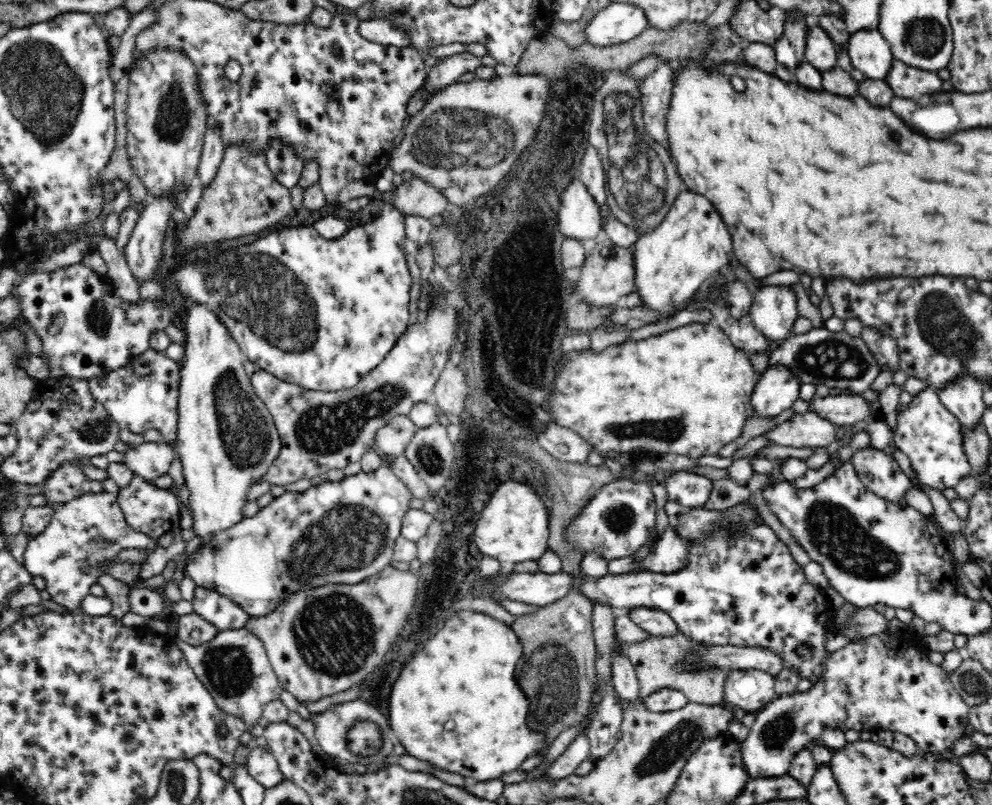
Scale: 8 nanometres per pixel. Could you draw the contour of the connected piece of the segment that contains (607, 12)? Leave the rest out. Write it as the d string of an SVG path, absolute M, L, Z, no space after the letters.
M611 1L589 24L587 43L597 47L624 43L636 38L648 27L648 15L644 8Z

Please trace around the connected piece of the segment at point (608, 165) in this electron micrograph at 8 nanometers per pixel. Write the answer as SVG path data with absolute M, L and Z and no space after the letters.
M623 71L601 75L590 109L589 146L596 149L605 168L606 202L603 205L641 237L661 225L685 187L668 149L646 132L638 84Z

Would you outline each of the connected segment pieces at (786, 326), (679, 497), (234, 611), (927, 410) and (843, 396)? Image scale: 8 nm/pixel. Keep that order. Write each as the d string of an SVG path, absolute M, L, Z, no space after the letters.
M786 285L759 289L750 308L757 330L774 341L782 341L798 317L797 294Z
M678 470L668 476L665 484L669 502L674 502L684 509L704 506L713 492L713 482L705 476Z
M197 587L192 602L193 612L211 622L219 631L240 630L251 614L214 590Z
M928 387L903 412L896 416L896 429L893 433L895 446L910 462L910 473L907 476L911 486L932 490L943 490L958 484L961 476L974 474L962 450L961 423L951 412L940 404L936 391Z
M841 393L840 395L828 395L820 398L814 396L811 404L813 404L816 411L810 411L810 413L816 413L821 418L828 419L834 425L852 426L858 424L858 422L867 422L870 414L872 414L870 401L866 401L862 395Z

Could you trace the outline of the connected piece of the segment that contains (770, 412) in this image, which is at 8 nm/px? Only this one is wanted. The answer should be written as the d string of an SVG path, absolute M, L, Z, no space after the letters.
M782 363L769 364L760 373L750 400L756 416L776 417L786 408L794 406L794 402L800 398L800 386L802 381L792 369Z

